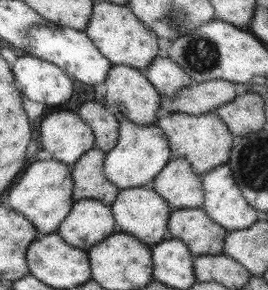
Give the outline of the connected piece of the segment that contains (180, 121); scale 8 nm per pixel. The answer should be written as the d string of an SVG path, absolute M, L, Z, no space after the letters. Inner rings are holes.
M174 112L170 113L169 116L159 117L155 124L164 132L173 156L187 160L192 166L193 172L198 175L203 175L209 169L227 162L234 136L214 112L200 114L199 116Z

